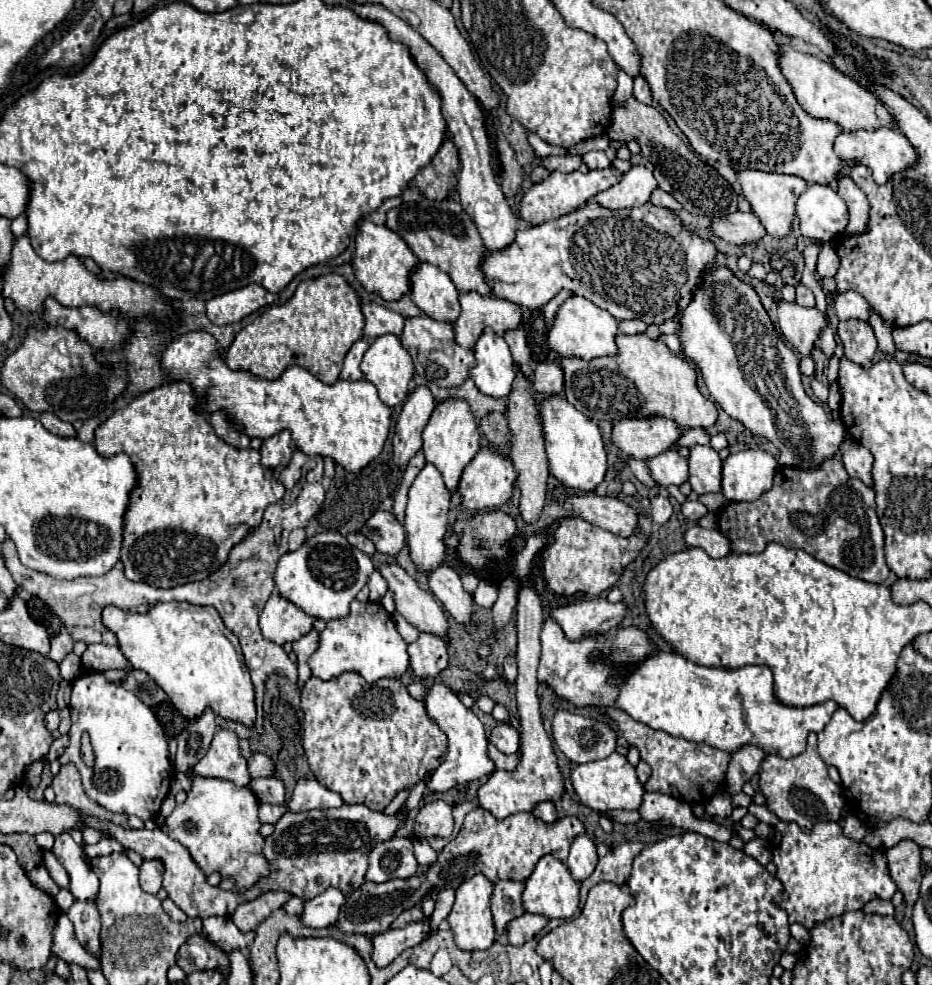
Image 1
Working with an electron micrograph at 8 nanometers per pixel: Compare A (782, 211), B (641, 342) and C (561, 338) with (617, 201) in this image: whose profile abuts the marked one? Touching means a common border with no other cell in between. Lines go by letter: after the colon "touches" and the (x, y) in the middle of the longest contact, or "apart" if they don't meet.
A: apart
B: apart
C: apart

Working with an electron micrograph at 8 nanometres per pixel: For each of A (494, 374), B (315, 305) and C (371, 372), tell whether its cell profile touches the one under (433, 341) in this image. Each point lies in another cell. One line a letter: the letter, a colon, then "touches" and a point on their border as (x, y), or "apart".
A: touches (474, 363)
B: apart
C: touches (407, 353)

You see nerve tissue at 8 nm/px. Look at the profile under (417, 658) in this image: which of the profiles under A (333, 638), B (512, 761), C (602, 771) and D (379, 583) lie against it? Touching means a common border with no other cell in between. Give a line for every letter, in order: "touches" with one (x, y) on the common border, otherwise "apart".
A: touches (407, 654)
B: apart
C: apart
D: apart

